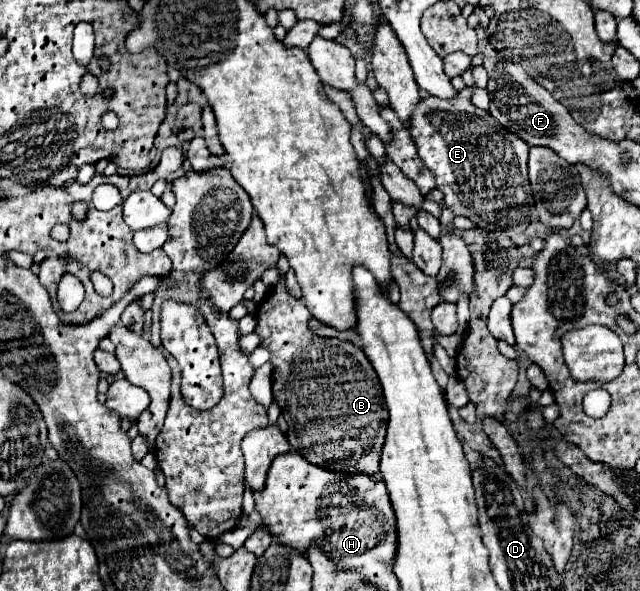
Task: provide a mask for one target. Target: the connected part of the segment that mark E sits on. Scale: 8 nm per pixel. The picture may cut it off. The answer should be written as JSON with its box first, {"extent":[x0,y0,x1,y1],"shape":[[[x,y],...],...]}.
{"extent":[411,89,531,229],"shape":[[[461,89],[455,99],[423,99],[411,115],[411,135],[417,145],[417,153],[435,175],[437,187],[443,191],[443,205],[453,211],[453,215],[469,217],[477,227],[495,229],[501,225],[501,211],[531,205],[531,187],[527,177],[527,153],[529,145],[517,135],[499,125],[499,121],[489,113],[471,103],[471,89]]]}

